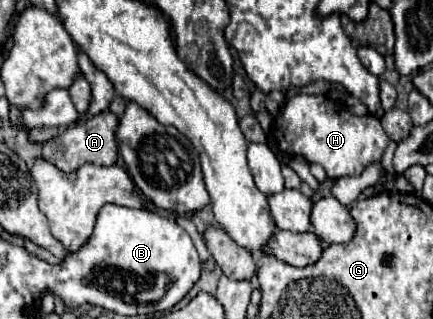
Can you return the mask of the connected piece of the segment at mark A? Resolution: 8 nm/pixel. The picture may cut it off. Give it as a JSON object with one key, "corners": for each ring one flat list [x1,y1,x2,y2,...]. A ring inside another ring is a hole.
{"corners":[[103,111,87,121,79,121,77,125,65,129,57,137,43,143,43,159,53,163,63,173,71,173,77,167,85,163,93,165,113,165,117,161,117,143,115,143,115,129,117,129,117,117,111,111]]}

